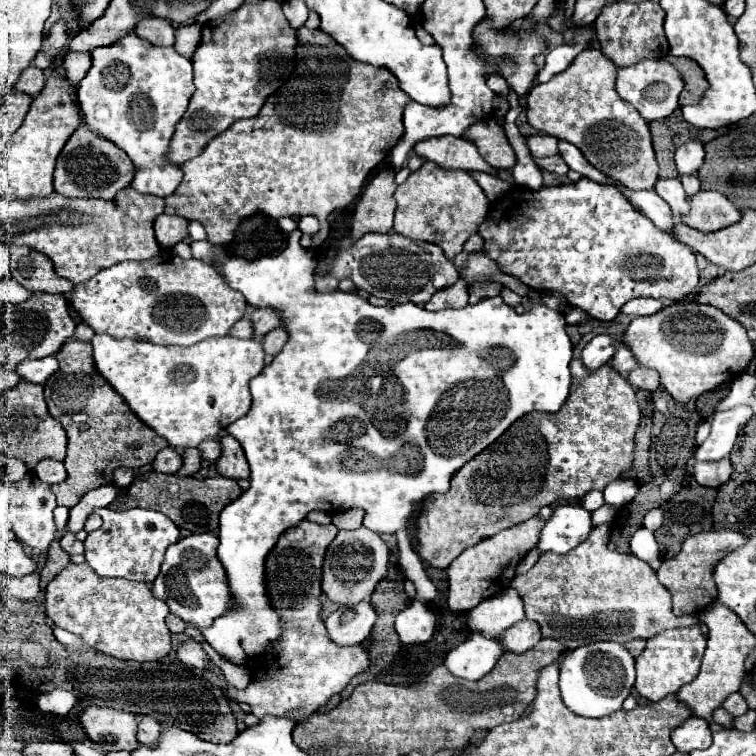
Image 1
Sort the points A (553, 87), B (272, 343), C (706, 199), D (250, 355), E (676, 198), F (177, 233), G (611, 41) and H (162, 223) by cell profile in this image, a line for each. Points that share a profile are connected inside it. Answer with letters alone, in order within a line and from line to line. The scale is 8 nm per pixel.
A
B
C
D
E
F H
G

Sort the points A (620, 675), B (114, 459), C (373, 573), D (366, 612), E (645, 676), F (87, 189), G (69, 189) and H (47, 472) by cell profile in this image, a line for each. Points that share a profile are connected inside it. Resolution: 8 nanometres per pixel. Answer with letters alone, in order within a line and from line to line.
A
B
C
D
E
F G
H

